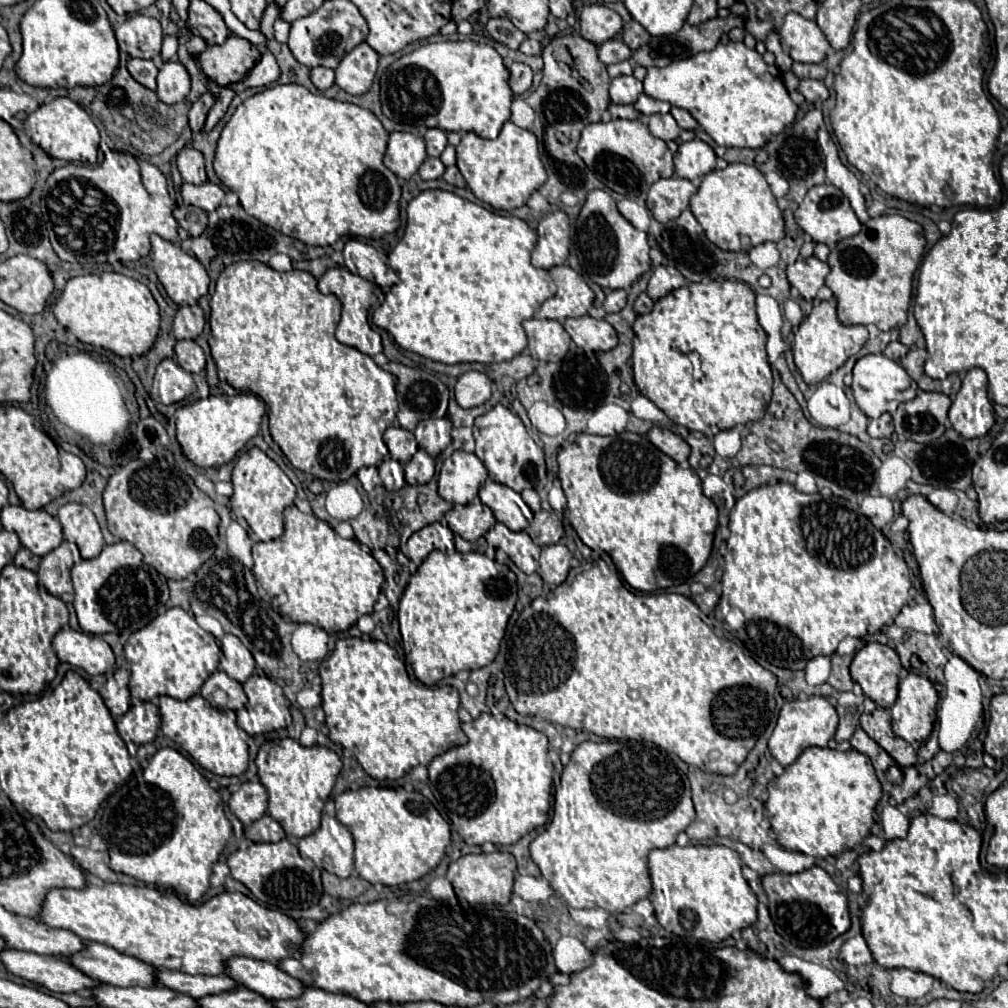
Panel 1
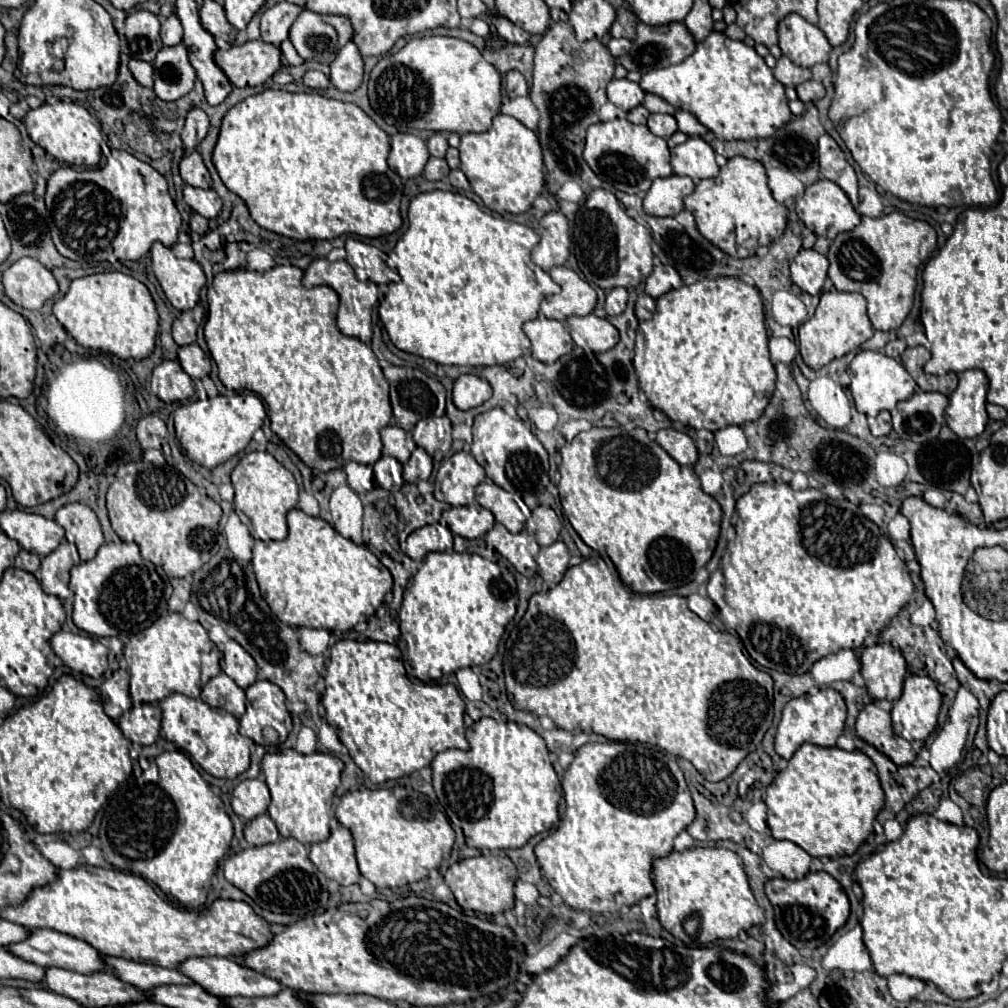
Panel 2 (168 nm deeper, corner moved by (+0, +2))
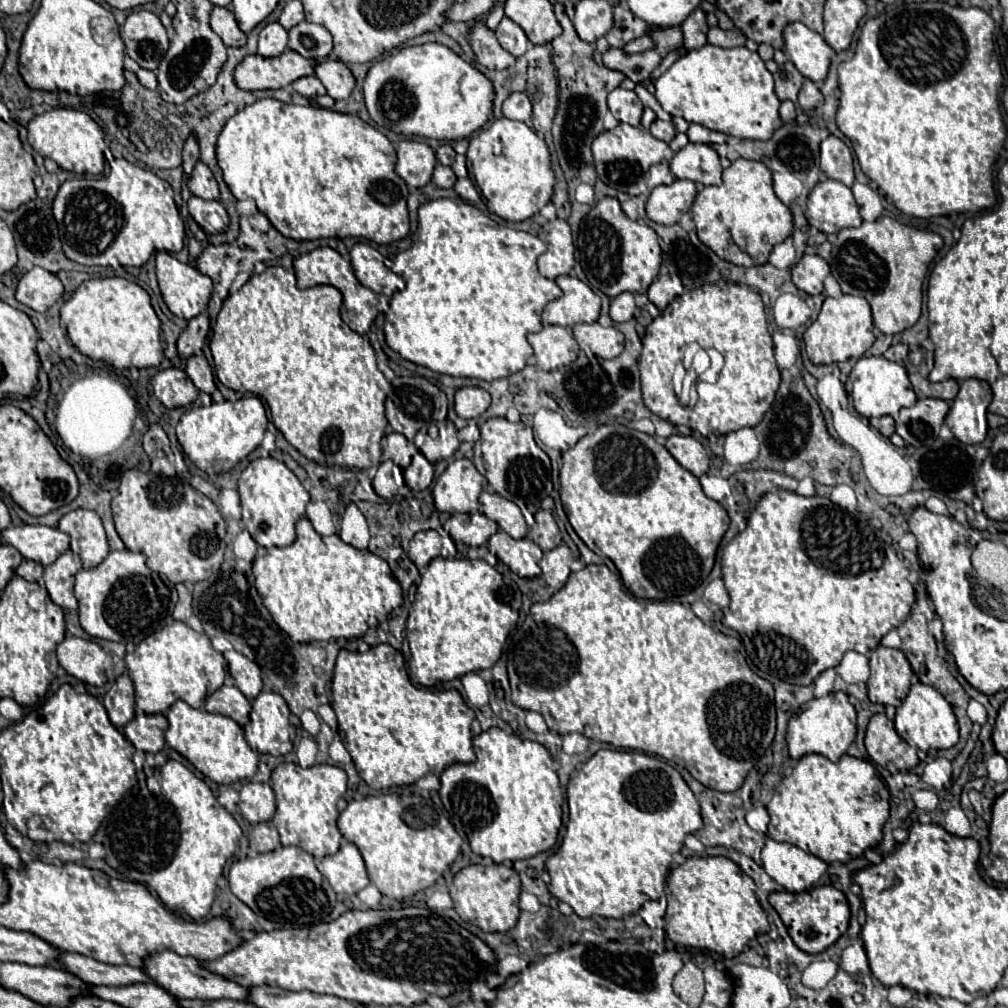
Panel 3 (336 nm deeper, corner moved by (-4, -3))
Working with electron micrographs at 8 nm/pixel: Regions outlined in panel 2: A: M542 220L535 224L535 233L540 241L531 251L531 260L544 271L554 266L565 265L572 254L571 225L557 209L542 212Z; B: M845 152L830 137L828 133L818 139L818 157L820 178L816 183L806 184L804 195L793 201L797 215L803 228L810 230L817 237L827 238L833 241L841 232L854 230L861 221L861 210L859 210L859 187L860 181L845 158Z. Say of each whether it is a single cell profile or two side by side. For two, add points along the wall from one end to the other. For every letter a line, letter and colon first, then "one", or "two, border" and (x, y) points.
A: one
B: two, border (820, 177), (822, 176), (833, 181), (845, 193), (851, 205), (859, 214)

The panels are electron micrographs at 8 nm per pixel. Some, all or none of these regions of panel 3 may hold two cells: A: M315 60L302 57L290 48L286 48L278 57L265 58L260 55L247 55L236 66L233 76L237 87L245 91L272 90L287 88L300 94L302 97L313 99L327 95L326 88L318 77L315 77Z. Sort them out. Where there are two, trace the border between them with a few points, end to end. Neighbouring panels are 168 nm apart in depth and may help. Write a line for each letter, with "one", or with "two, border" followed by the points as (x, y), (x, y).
A: two, border (314, 74), (300, 76), (289, 86), (290, 88)

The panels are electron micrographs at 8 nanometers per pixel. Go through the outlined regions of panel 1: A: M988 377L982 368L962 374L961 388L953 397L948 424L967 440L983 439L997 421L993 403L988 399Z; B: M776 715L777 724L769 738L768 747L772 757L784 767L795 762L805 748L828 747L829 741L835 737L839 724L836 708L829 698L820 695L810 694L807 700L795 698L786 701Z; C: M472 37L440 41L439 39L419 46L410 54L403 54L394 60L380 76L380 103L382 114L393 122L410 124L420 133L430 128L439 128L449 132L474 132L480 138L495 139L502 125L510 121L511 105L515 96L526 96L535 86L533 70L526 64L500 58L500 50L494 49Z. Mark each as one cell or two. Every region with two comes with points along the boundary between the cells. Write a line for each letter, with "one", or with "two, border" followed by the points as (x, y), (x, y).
A: one
B: one
C: two, border (506, 62), (506, 83), (515, 95)

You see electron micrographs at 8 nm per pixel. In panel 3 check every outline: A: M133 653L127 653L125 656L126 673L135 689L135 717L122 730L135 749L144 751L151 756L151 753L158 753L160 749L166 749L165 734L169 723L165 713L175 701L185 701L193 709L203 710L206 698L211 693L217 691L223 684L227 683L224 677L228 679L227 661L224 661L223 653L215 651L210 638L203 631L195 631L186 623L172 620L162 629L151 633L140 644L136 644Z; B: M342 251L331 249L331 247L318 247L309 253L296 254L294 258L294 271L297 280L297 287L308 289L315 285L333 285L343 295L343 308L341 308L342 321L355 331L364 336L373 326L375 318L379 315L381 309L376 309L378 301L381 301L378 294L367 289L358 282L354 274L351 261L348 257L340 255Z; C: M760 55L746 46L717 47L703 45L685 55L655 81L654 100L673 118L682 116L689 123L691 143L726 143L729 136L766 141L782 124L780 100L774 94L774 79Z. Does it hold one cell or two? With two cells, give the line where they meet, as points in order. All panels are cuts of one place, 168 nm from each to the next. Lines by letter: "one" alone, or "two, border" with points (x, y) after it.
A: two, border (136, 711), (146, 713), (160, 712), (164, 714)
B: one
C: two, border (689, 124), (692, 122), (703, 124), (729, 135)

